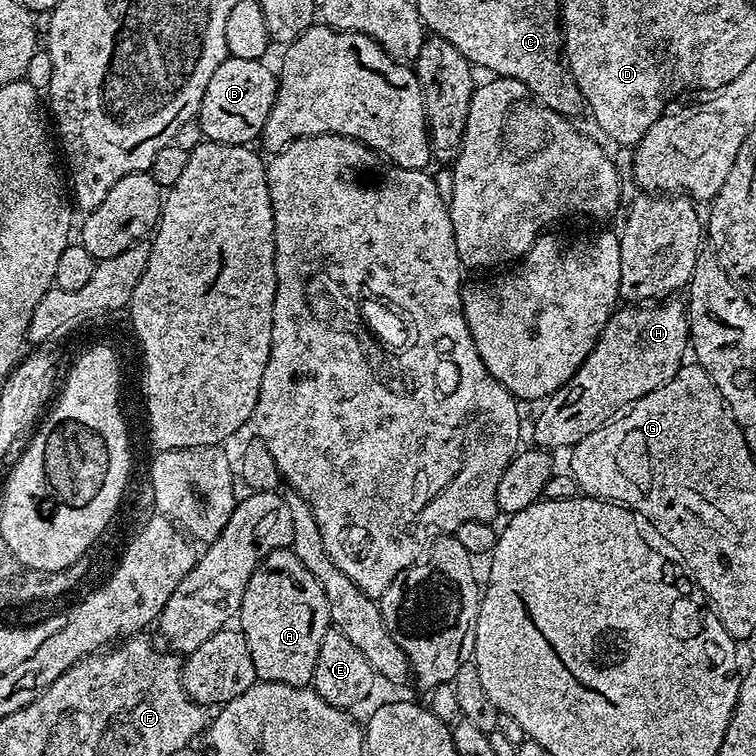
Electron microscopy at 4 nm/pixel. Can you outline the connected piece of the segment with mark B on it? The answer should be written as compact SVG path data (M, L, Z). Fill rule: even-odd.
M229 56L214 70L214 78L210 78L210 86L206 86L206 94L200 103L198 119L200 129L204 132L205 141L214 144L246 144L251 145L252 140L261 139L264 123L268 121L270 110L276 101L276 86L278 76L275 71L267 68L264 60L247 60Z

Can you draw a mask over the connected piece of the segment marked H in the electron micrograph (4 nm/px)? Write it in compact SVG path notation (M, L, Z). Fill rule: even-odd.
M668 298L663 302L653 303L653 308L648 306L634 306L638 308L617 307L615 312L601 330L596 344L589 352L589 356L578 366L576 373L569 378L568 383L561 386L555 393L543 401L544 409L536 420L536 429L532 436L535 447L545 450L552 448L571 449L582 438L594 434L603 424L608 423L617 414L623 413L625 409L641 400L650 390L662 386L672 375L682 367L682 361L686 356L686 349L690 344L688 334L688 317L683 303L680 304Z

